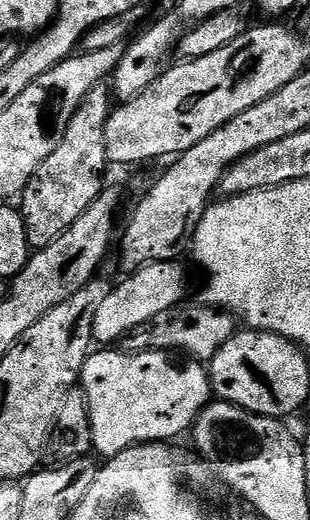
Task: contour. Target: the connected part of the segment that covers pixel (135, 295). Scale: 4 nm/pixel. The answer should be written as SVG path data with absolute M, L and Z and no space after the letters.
M179 261L155 262L140 270L131 271L125 282L117 281L102 304L98 304L92 325L93 339L101 347L111 347L119 343L116 342L119 338L120 341L127 339L133 330L139 330L141 326L154 321L162 312L177 309L188 294L188 274L180 265Z

